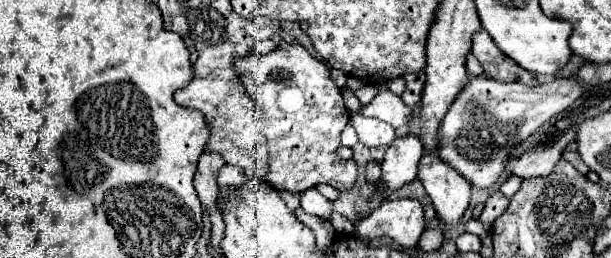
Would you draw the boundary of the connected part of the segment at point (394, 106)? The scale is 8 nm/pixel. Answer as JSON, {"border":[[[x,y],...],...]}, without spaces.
{"border":[[[384,86],[380,90],[380,94],[370,104],[366,104],[360,112],[362,112],[362,116],[384,120],[384,122],[392,124],[394,128],[396,128],[396,122],[408,122],[408,118],[410,118],[410,108],[406,108],[402,98],[392,94]]]}

